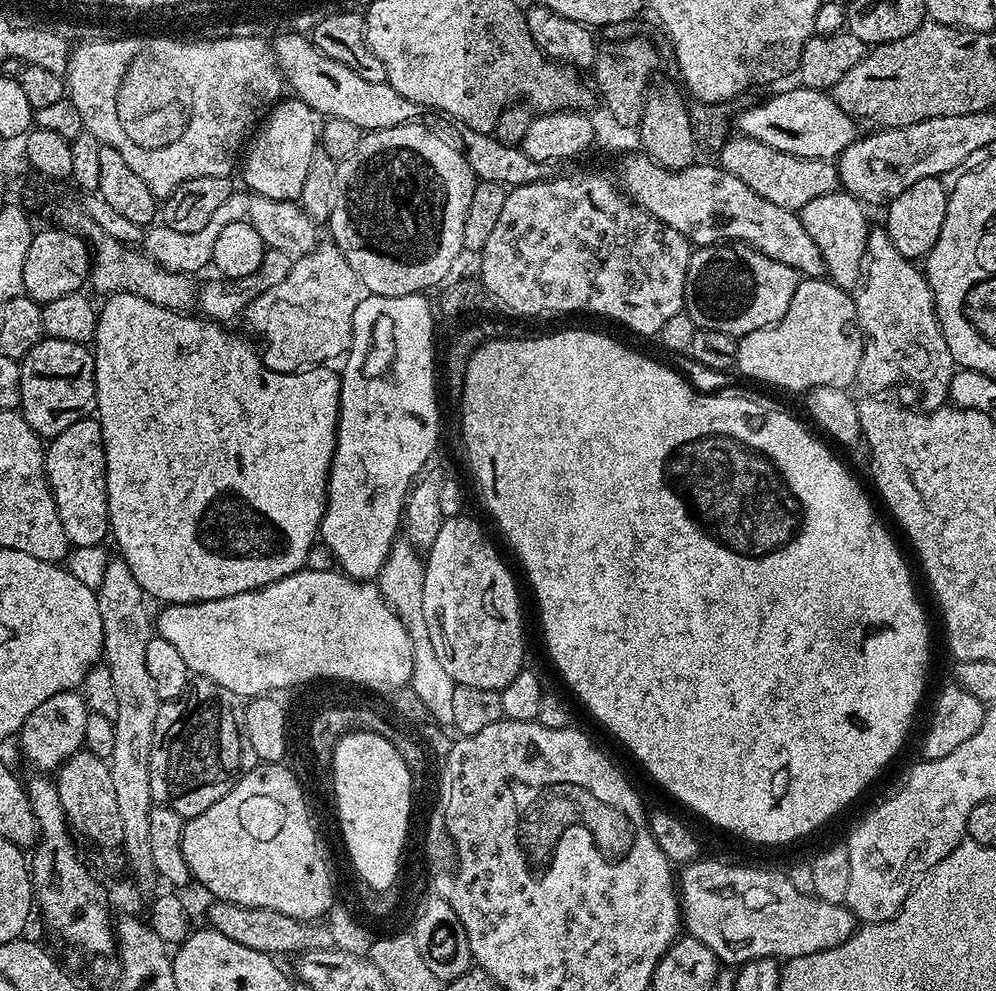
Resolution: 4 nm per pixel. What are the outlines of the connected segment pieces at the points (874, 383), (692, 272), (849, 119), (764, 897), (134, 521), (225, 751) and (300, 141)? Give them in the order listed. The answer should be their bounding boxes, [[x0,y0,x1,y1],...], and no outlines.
[[854,226,958,412],[684,242,802,338],[739,86,858,161],[678,858,854,966],[94,292,340,605],[150,675,257,818],[242,98,318,201]]

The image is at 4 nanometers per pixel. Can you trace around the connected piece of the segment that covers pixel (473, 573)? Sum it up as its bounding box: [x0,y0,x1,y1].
[422,514,525,689]

